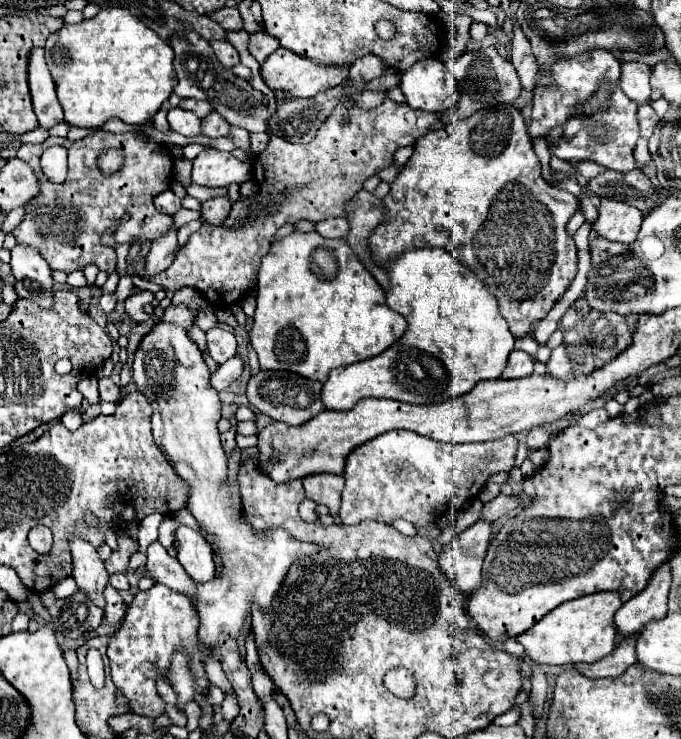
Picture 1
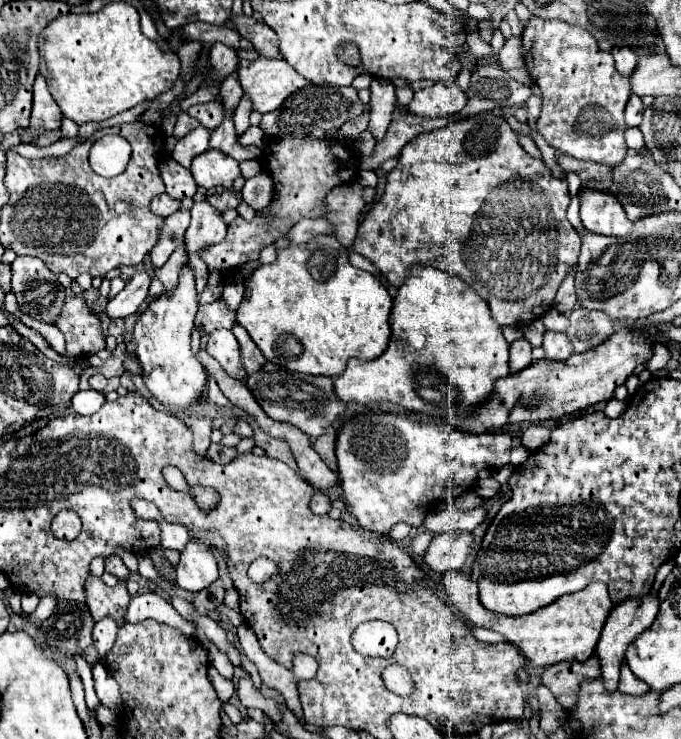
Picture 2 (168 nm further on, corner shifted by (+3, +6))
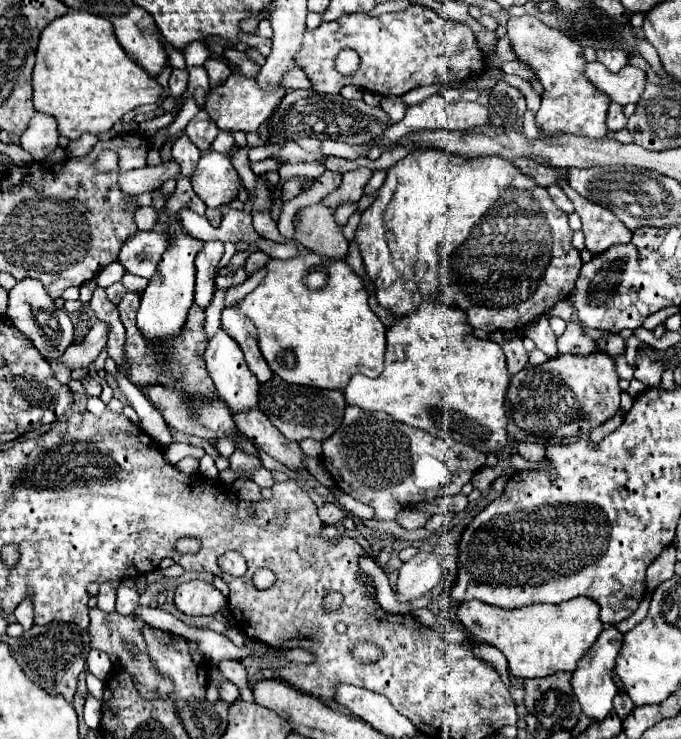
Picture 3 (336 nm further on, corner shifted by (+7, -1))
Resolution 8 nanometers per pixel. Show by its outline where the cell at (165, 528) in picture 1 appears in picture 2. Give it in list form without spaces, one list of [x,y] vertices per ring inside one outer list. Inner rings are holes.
[[[163,523],[161,525],[161,543],[165,549],[175,549],[183,553],[187,541],[189,541],[189,531],[183,525],[173,525],[173,523]]]

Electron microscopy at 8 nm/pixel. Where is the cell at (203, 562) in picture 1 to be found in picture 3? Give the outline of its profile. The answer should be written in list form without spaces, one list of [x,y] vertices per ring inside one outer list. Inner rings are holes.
[[[199,578],[181,582],[175,588],[175,606],[189,616],[211,616],[225,604],[227,602],[221,592],[213,584]]]

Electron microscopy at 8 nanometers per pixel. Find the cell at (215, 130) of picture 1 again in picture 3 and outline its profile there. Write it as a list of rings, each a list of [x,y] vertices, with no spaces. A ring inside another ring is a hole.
[[[169,160],[169,162],[163,162],[159,166],[145,166],[139,170],[123,172],[119,176],[119,186],[125,194],[137,196],[143,192],[157,190],[165,180],[175,178],[179,172],[181,172],[179,164],[175,160]]]

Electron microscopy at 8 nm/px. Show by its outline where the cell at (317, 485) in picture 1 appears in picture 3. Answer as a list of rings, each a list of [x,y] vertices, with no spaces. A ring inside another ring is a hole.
[[[249,408],[247,412],[235,412],[233,420],[237,430],[247,436],[257,448],[279,460],[291,470],[305,470],[303,450],[297,442],[289,442],[259,408]]]

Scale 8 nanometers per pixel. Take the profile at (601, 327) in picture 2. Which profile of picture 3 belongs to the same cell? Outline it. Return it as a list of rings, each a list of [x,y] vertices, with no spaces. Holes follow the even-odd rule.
[[[569,322],[563,336],[557,340],[557,348],[561,354],[589,354],[597,350],[597,342],[585,334],[585,328],[579,322]]]

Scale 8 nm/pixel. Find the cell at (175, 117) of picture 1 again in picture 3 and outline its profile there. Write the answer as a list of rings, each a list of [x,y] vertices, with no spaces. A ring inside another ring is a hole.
[[[179,136],[171,148],[171,156],[175,160],[179,160],[179,166],[181,166],[181,174],[183,176],[191,176],[193,174],[193,168],[201,156],[199,148],[195,148],[195,144],[191,144],[191,140],[187,140],[187,136]]]

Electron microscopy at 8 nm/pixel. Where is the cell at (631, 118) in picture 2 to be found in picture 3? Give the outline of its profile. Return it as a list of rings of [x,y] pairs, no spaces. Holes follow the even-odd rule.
[[[611,102],[609,112],[607,112],[607,126],[609,126],[609,130],[613,130],[613,132],[617,132],[617,130],[621,130],[621,128],[627,126],[627,116],[623,114],[623,106]]]

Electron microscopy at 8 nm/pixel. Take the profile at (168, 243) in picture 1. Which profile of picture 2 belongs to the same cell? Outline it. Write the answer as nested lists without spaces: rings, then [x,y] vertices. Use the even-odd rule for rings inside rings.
[[[137,273],[127,285],[125,289],[115,295],[113,299],[109,299],[107,303],[107,317],[109,319],[125,319],[133,313],[137,313],[139,305],[145,301],[147,291],[149,291],[149,275],[147,273]]]

